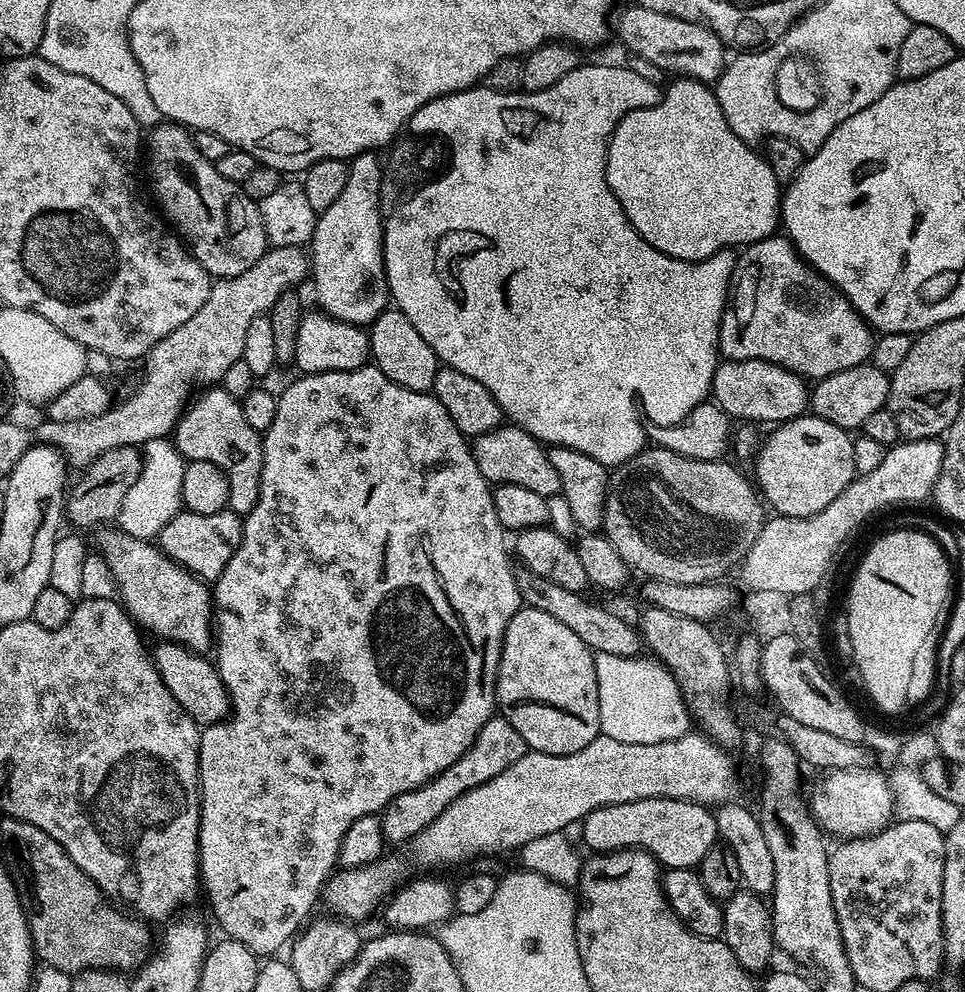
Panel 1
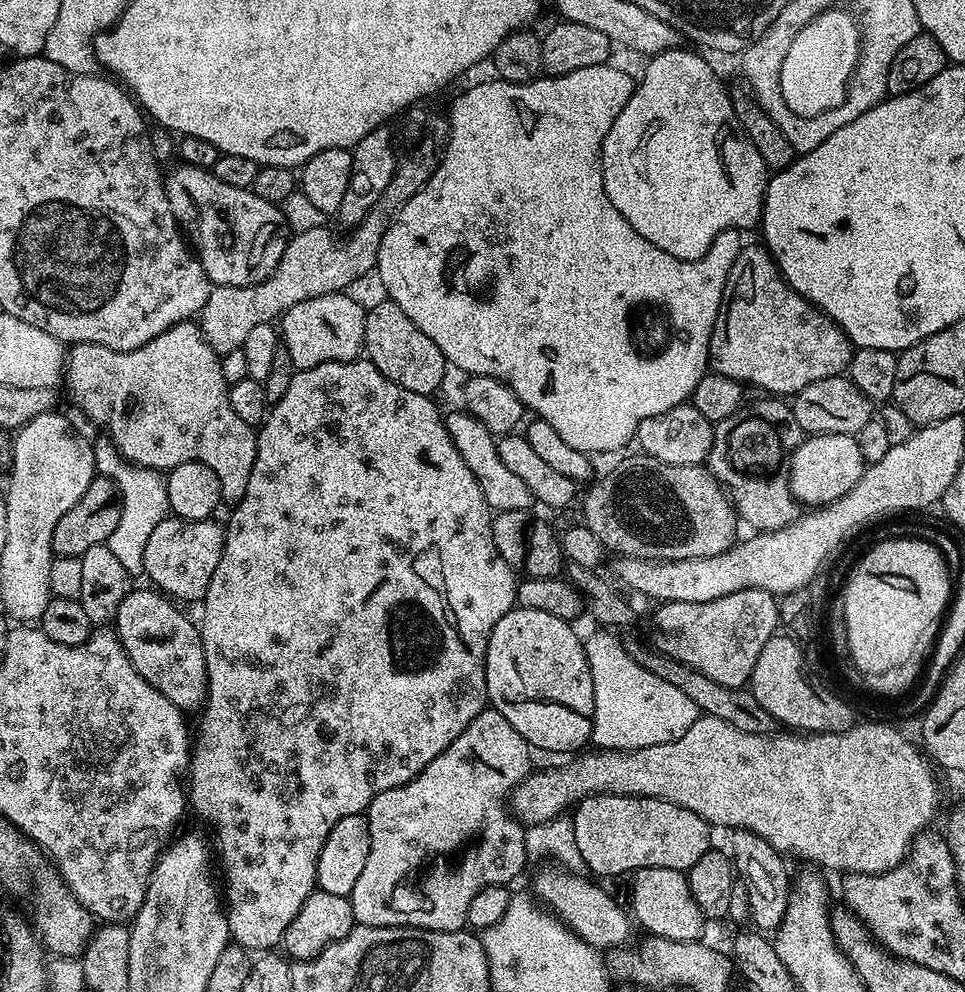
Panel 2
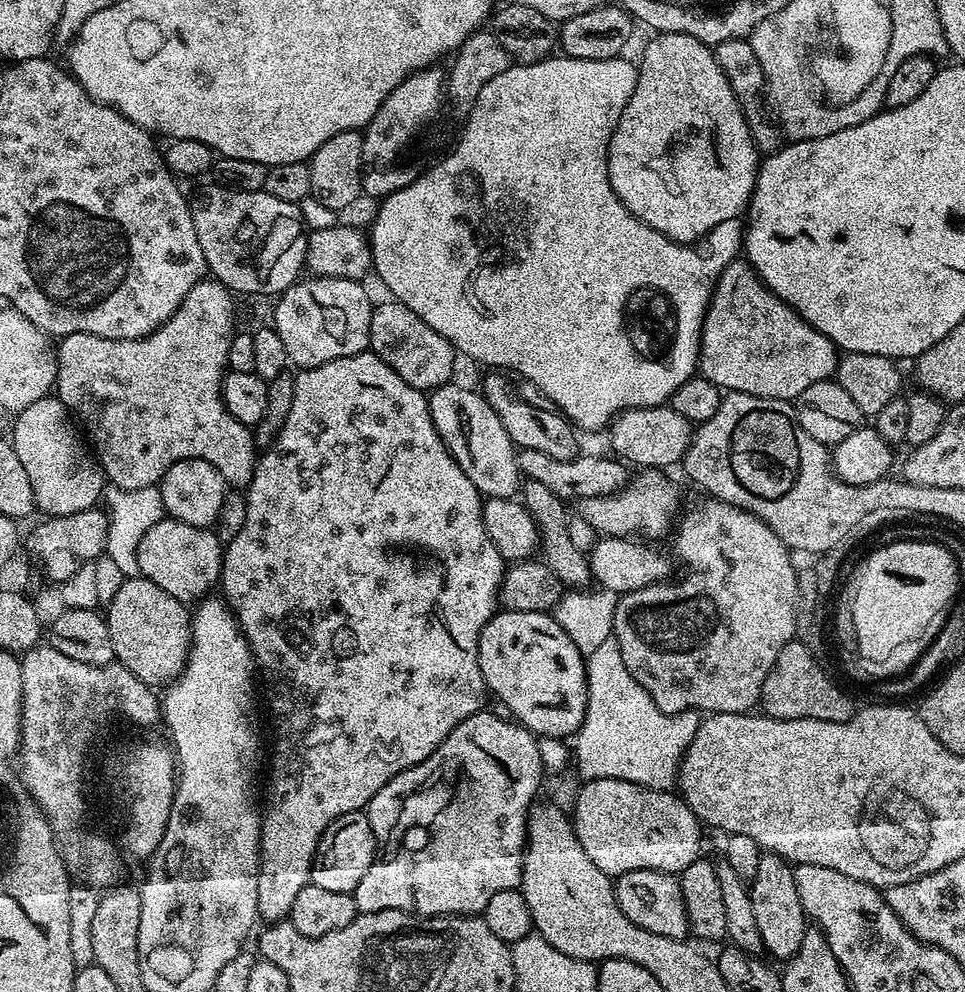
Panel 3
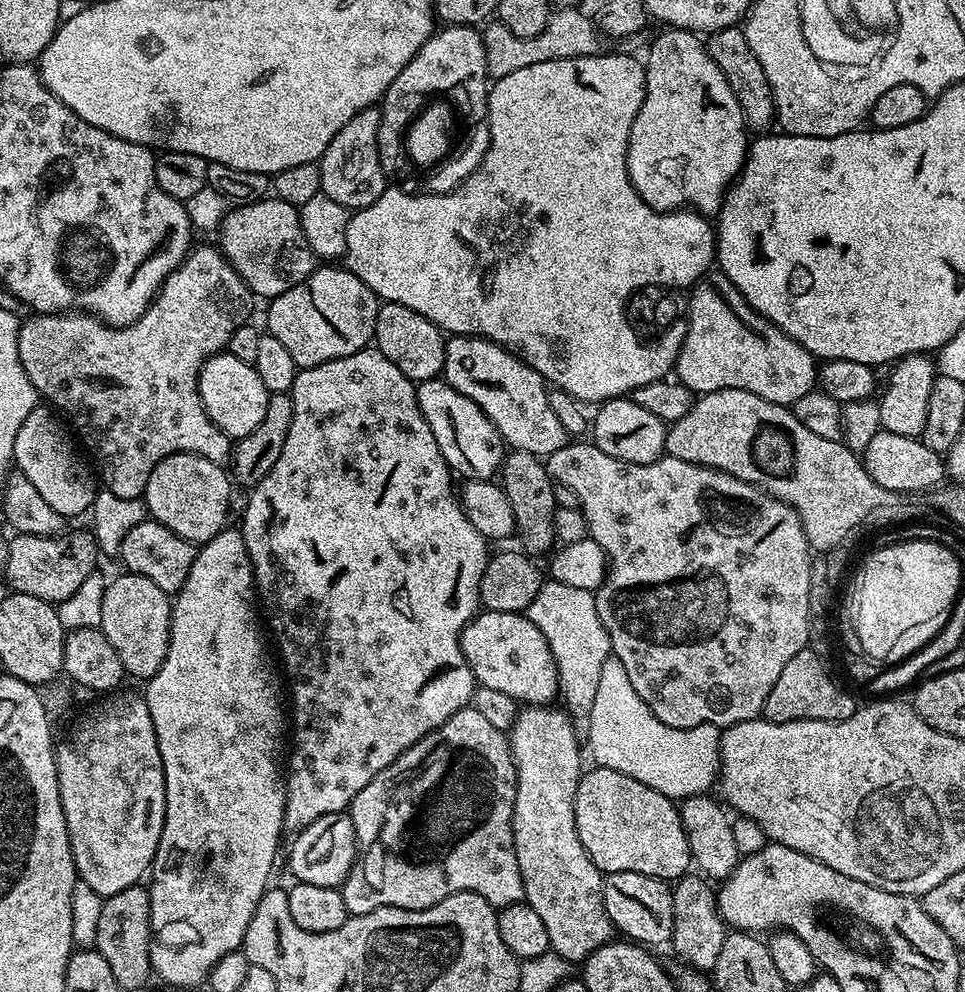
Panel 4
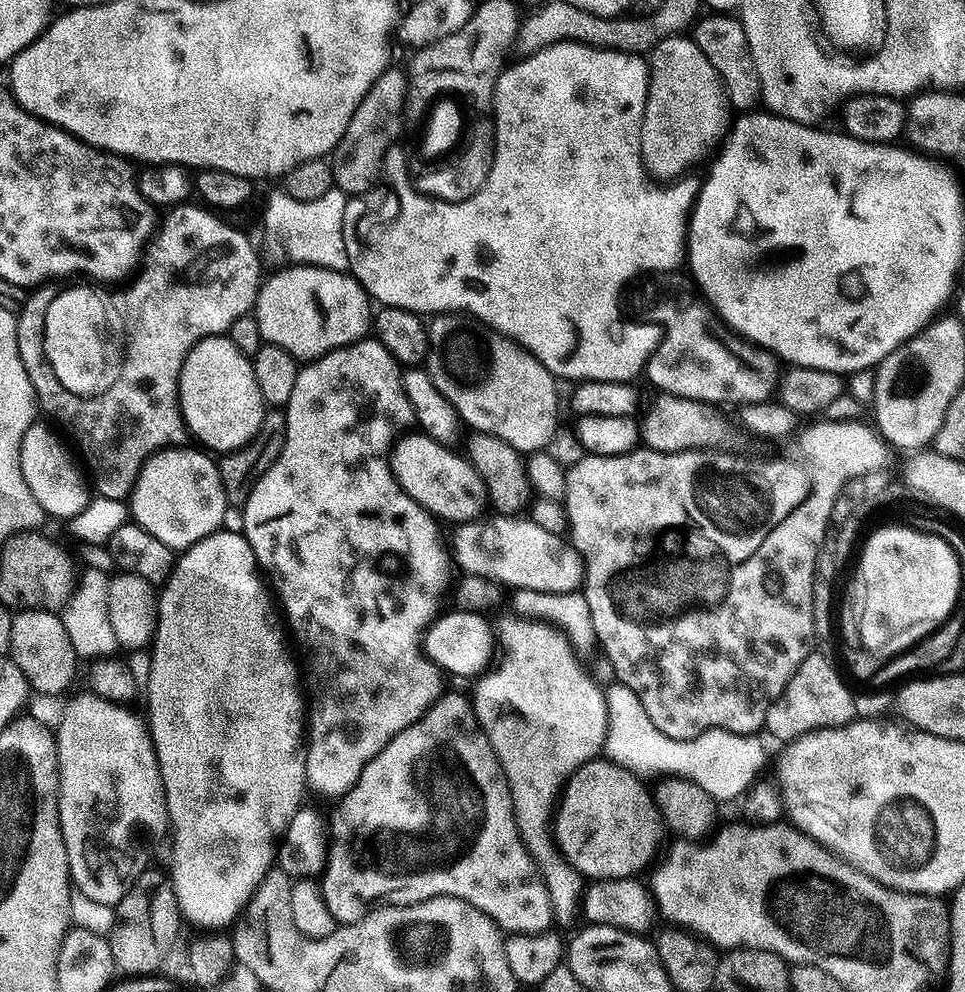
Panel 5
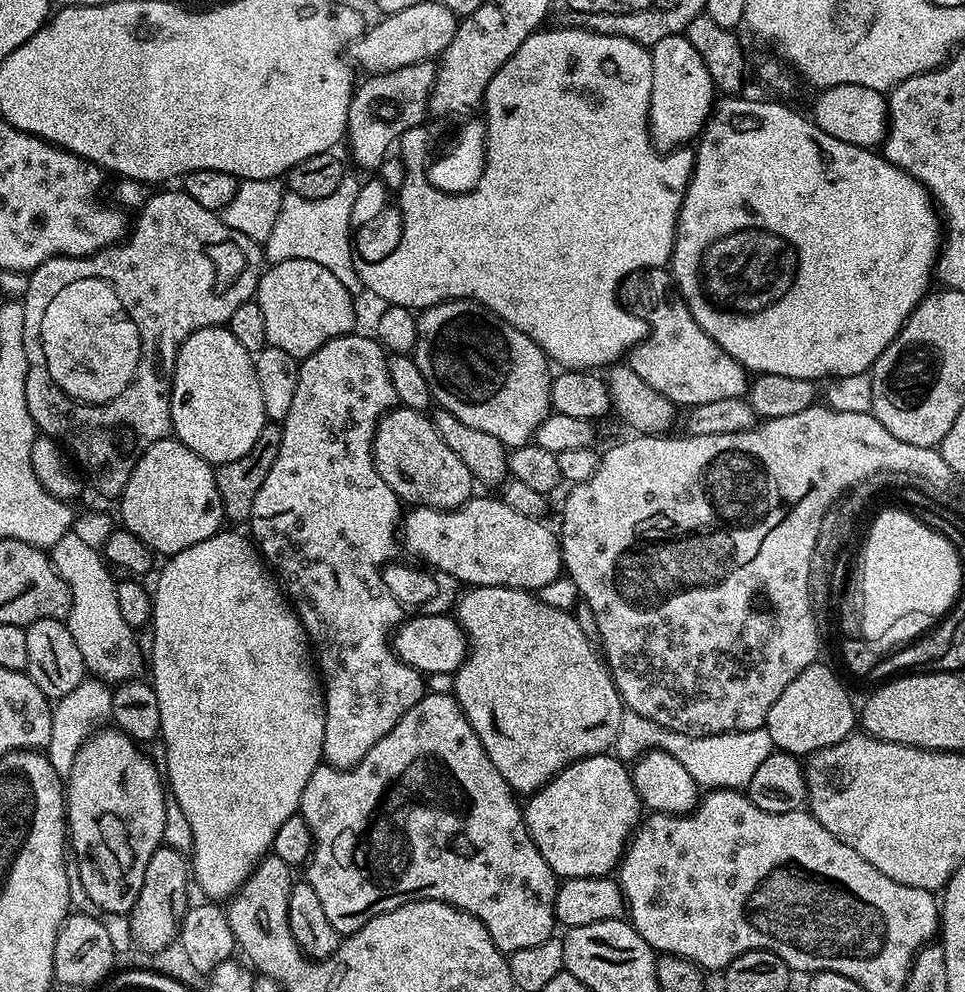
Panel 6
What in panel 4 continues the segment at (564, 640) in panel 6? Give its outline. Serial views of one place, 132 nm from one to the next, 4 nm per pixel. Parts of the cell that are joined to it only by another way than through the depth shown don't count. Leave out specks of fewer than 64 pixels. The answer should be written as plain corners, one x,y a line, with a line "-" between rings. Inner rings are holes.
528,706
516,716
512,732
507,733
508,749
516,767
516,797
512,815
512,833
518,858
518,870
524,883
524,900
542,918
548,935
548,946
556,955
569,962
583,962
594,950
614,939
614,929
602,902
604,876
594,866
590,854
582,846
574,818
574,801
582,775
580,752
574,726
567,712
556,706

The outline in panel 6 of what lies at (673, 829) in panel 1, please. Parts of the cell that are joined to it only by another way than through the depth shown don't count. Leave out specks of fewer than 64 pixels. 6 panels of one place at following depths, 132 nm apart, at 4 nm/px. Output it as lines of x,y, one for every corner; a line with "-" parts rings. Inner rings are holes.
612,754
575,760
543,788
531,793
527,800
528,805
525,803
522,808
524,824
528,827
542,858
546,858
552,871
560,878
577,880
587,876
609,875
619,865
625,848
642,820
640,795
636,793
629,765

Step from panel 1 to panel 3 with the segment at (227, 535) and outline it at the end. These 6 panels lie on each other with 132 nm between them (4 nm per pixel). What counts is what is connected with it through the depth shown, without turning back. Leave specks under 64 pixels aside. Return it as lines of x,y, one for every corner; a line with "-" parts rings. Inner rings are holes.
171,518
158,521
142,534
142,542
138,542
136,557
140,575
166,590
170,598
178,598
186,606
195,605
211,593
208,591
212,587
219,585
220,570
224,567
225,545
222,540
220,544
214,533
212,528
190,526

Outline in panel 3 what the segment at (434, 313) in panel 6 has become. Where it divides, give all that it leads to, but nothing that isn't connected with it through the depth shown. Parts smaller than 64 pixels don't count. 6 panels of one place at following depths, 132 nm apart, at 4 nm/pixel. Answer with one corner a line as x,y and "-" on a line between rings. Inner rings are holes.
492,370
484,380
482,395
490,402
490,406
498,414
502,426
506,426
506,434
516,443
517,449
542,450
542,454
550,454
550,458
559,460
572,460
581,451
576,441
577,429
559,411
538,410
521,399
515,391
508,389
507,375
-
505,376
505,377
504,377

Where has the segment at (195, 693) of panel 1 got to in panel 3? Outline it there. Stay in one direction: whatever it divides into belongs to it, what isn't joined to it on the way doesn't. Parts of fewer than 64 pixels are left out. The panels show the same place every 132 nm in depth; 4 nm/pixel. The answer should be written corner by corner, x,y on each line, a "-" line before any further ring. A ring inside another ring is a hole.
142,575
133,576
123,581
113,600
106,605
106,619
115,659
144,684
167,686
184,673
184,663
188,660
188,650
192,646
192,616
178,598
170,598
166,590
154,586
154,582

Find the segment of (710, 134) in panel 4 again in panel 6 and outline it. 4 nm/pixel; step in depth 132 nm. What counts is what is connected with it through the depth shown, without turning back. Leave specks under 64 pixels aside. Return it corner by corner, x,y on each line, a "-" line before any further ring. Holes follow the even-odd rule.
687,35
662,38
662,42
658,42
650,51
652,93
648,111
648,133
652,135
652,144
657,152
663,154
699,137
712,114
718,93
712,84
710,70
706,70
706,62
702,62
698,50
690,46

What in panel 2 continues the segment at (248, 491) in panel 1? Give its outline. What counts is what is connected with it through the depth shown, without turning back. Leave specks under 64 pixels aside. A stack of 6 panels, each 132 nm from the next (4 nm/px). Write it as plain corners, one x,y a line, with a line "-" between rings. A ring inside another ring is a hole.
199,323
176,324
162,334
158,334
158,338
154,338
149,344
143,344
142,347
129,352
110,350
106,346
98,346
97,344
73,344
66,352
66,384
67,380
68,388
72,391
72,400
82,411
89,412
90,415
97,416
100,420
108,420
108,432
112,435
113,442
116,443
117,449
115,448
115,451
125,461
139,464
143,468
171,470
177,468
182,462
197,460
210,466
210,470
214,470
214,474
218,474
221,501
228,506
240,503
241,498
246,494
246,482
250,482
250,470
254,470
257,433
254,431
253,425
242,422
242,418
238,418
237,412
234,411
234,406
230,406
230,398
228,397
230,385
223,377
221,357
204,340
204,333
200,331

